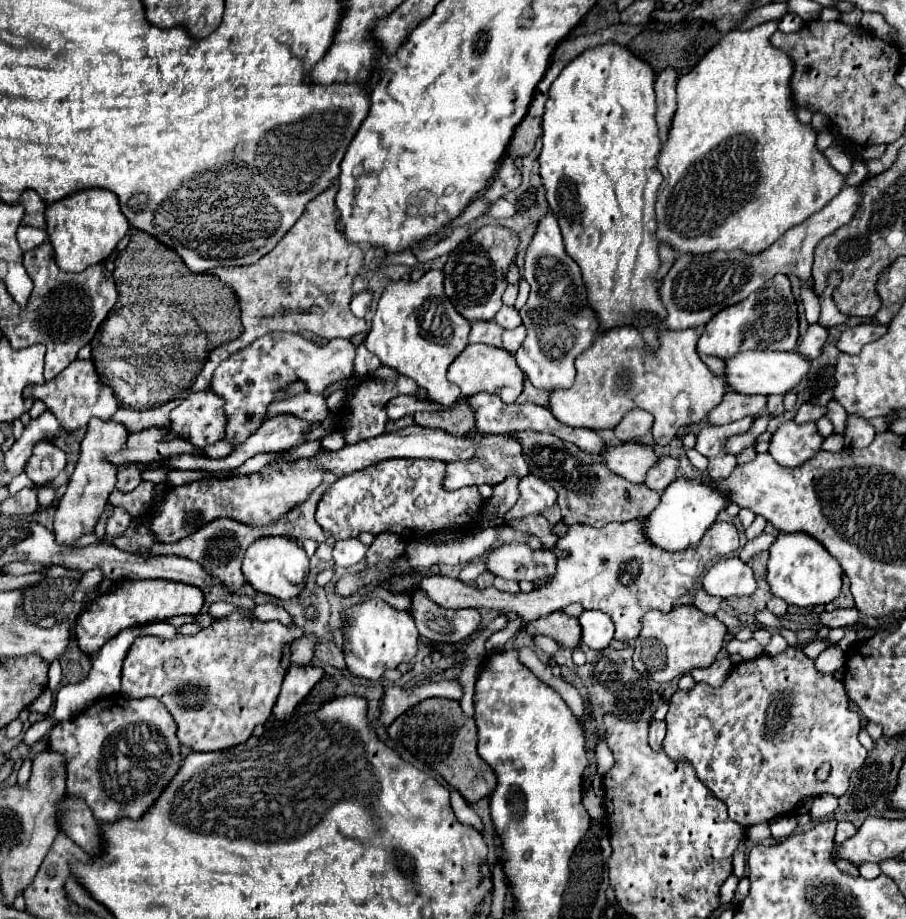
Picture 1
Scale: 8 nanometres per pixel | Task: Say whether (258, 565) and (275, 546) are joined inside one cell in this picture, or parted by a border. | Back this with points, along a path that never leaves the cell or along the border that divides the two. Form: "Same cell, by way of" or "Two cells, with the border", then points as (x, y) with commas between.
Same cell, by way of (263, 553)

